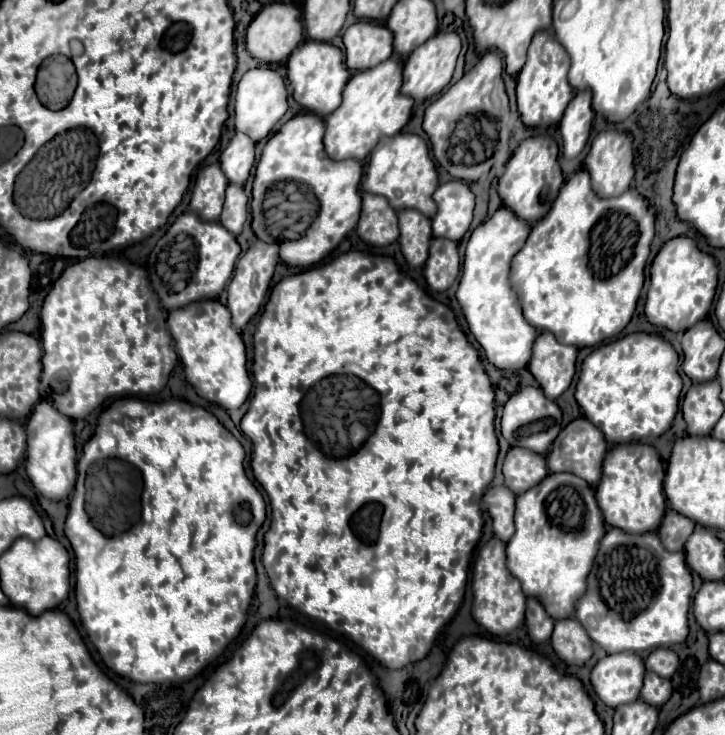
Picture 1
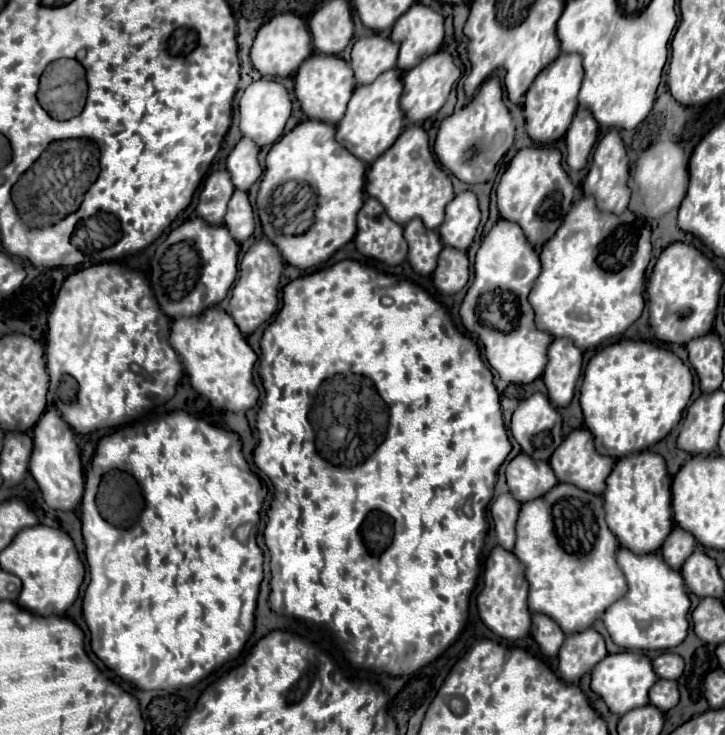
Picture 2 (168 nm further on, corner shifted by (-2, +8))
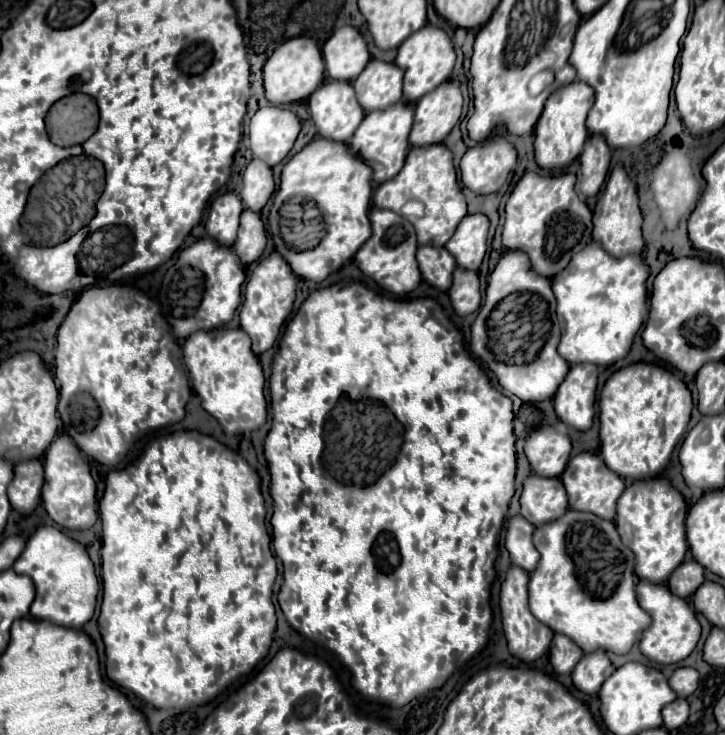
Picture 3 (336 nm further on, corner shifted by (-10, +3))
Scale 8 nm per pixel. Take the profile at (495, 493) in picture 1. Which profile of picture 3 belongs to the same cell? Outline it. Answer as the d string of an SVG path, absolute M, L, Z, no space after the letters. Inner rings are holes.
M522 516L508 520L506 550L510 552L510 564L522 566L526 572L532 572L538 564L538 550L532 544L532 534L534 526L530 526Z

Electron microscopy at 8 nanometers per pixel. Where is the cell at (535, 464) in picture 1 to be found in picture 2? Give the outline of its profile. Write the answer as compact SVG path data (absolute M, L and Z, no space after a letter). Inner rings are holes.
M518 453L506 467L506 479L510 493L520 503L542 497L550 491L558 479L546 461L534 461L534 457L526 453Z

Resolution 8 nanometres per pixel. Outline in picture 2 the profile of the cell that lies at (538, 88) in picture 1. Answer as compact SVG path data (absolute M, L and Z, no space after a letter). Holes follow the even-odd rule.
M560 53L546 69L542 69L524 95L526 131L536 143L552 143L560 139L570 127L572 115L578 107L576 95L582 81L582 61L578 53Z

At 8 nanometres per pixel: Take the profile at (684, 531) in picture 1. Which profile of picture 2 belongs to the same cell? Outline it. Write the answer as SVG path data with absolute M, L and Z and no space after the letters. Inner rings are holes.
M674 523L670 537L666 537L666 541L662 545L662 557L672 569L680 569L684 559L694 551L694 545L696 545L694 535Z

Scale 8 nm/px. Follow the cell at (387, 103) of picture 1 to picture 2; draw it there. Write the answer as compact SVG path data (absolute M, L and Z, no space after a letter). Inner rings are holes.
M388 69L386 73L382 73L382 77L376 77L370 85L354 89L346 115L336 125L336 141L350 153L354 153L354 157L358 157L360 161L372 163L396 141L396 137L404 129L406 119L402 117L400 95L402 95L402 73L398 69Z

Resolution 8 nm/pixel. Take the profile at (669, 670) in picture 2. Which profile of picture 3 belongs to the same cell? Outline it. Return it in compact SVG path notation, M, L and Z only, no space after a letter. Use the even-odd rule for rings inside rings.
M678 668L668 682L680 698L688 698L698 688L698 672L694 668Z

